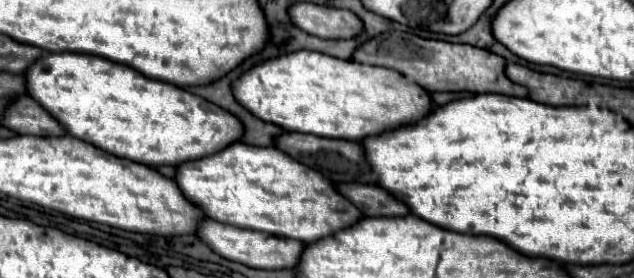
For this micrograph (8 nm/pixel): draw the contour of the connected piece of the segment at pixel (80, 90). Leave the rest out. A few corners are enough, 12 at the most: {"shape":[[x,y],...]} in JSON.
{"shape":[[44,54],[28,94],[68,134],[176,166],[244,124],[90,54]]}

